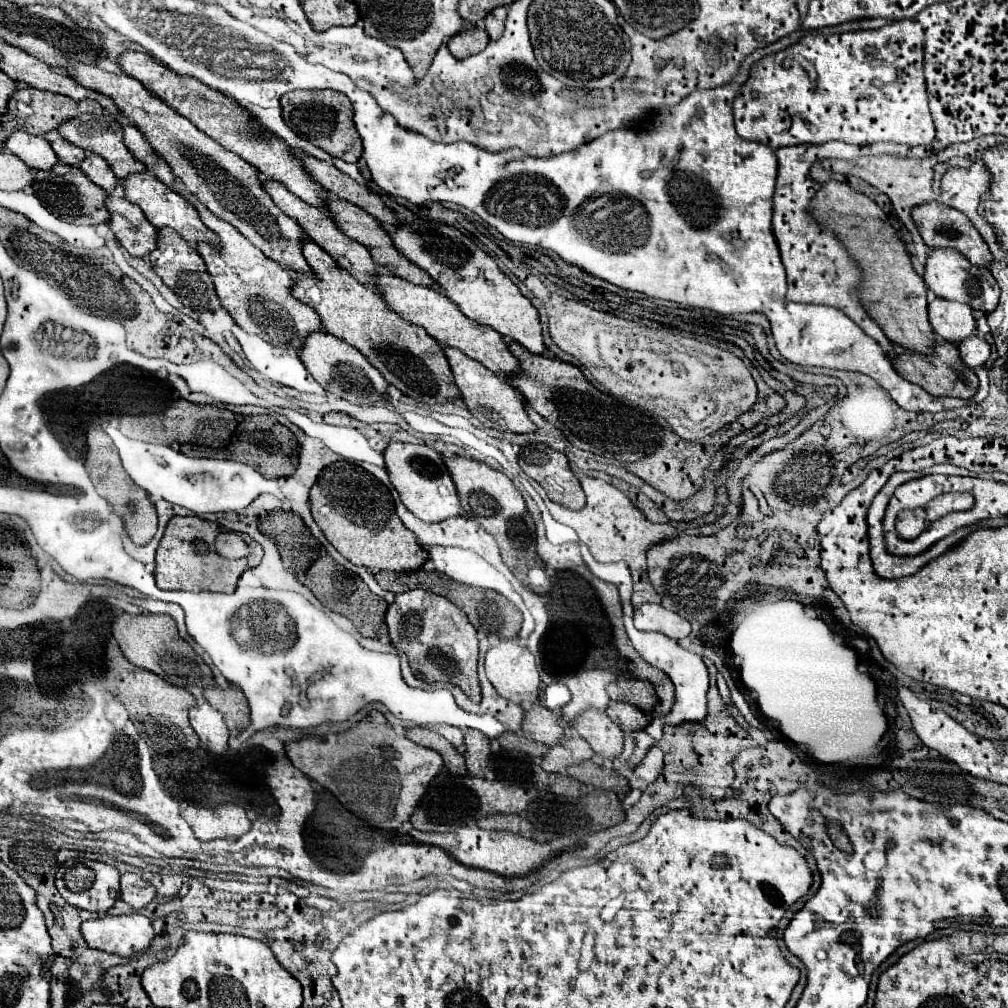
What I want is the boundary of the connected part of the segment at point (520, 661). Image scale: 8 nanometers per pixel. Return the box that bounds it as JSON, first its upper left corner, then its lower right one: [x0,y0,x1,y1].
[486,640,540,704]

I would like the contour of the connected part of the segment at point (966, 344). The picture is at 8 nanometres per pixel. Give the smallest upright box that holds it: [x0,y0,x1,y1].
[958,336,990,368]

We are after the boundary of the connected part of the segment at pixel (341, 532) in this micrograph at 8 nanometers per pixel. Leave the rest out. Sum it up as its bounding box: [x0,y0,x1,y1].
[310,462,428,572]

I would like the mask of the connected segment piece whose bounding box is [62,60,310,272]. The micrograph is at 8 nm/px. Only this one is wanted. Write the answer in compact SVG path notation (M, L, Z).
M74 60L72 64L66 64L62 70L66 70L66 74L78 80L78 84L112 98L120 114L144 134L152 150L162 160L166 160L174 176L182 180L186 184L186 190L198 196L198 200L204 202L204 206L210 212L230 222L244 238L248 238L272 260L292 270L310 272L302 256L302 244L300 244L300 240L306 238L304 230L284 212L280 212L272 202L272 198L262 190L256 168L252 168L250 164L246 164L246 160L242 160L234 152L228 152L216 140L200 132L188 118L184 118L176 110L170 110L166 102L150 94L136 78L130 78L124 74L122 76L110 74L92 64L74 62Z

